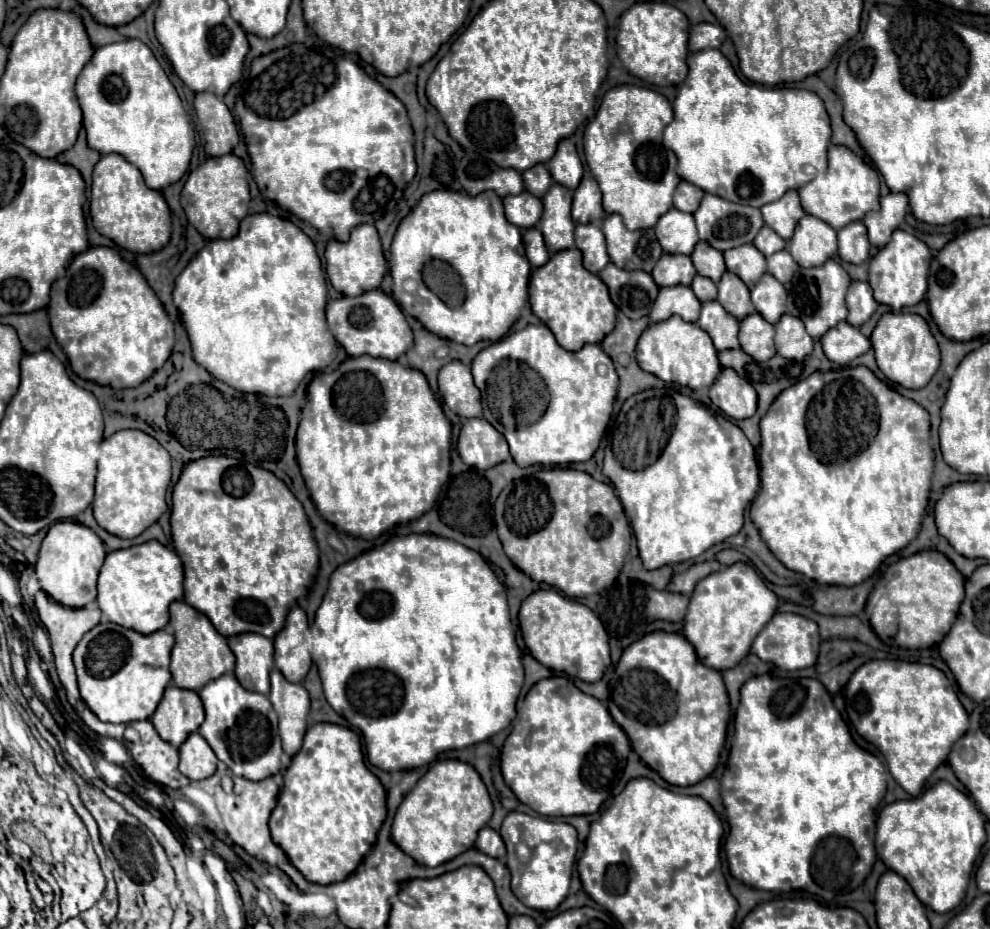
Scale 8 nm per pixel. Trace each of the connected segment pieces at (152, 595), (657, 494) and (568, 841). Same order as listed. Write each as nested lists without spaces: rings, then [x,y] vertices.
[[[150,540],[126,550],[114,550],[106,556],[98,578],[96,602],[110,622],[132,628],[140,634],[152,634],[168,624],[170,602],[184,598],[182,580],[184,568],[180,556],[160,542]]]
[[[668,389],[668,395],[676,404],[678,418],[662,456],[652,466],[634,472],[623,467],[615,459],[610,446],[607,446],[602,470],[604,476],[608,476],[614,484],[624,512],[630,518],[632,530],[638,540],[640,558],[646,570],[656,570],[666,564],[678,564],[696,558],[710,546],[738,534],[744,524],[744,510],[754,500],[760,486],[754,448],[736,424],[730,424],[730,420],[726,420],[724,416],[712,412],[710,408],[688,396],[682,396],[678,391]]]
[[[510,812],[502,822],[500,836],[506,844],[506,866],[512,874],[512,892],[516,898],[534,910],[556,910],[569,893],[570,876],[578,850],[576,828],[566,822],[552,822],[522,812]]]

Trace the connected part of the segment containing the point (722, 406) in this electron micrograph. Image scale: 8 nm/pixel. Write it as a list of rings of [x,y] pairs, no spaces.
[[[724,368],[710,386],[710,400],[732,420],[752,418],[756,414],[756,390],[730,368]]]

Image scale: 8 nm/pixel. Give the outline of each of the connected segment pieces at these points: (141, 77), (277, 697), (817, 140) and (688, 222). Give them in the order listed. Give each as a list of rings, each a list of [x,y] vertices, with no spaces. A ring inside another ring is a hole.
[[[122,40],[96,48],[92,60],[84,66],[82,74],[78,76],[76,96],[84,114],[88,146],[92,150],[98,150],[100,154],[124,156],[142,172],[146,184],[152,190],[162,190],[178,182],[186,174],[194,150],[194,128],[190,124],[190,118],[182,106],[176,88],[172,86],[170,78],[166,76],[156,56],[144,42]]]
[[[276,668],[270,672],[270,684],[272,690],[268,698],[278,714],[278,730],[284,752],[294,756],[302,748],[302,740],[308,728],[306,718],[310,710],[310,698],[302,684],[288,682]]]
[[[700,50],[696,54],[688,56],[688,76],[680,86],[680,92],[674,100],[674,120],[672,124],[666,126],[664,130],[664,142],[674,150],[676,158],[678,158],[678,176],[686,182],[692,182],[694,186],[700,186],[704,192],[716,194],[724,200],[730,202],[740,202],[740,204],[748,204],[748,206],[756,206],[762,208],[768,202],[774,202],[776,198],[782,198],[788,190],[798,190],[800,186],[808,184],[812,180],[812,176],[802,172],[802,164],[812,164],[818,172],[826,170],[826,152],[830,146],[830,136],[832,136],[832,128],[830,128],[830,116],[826,112],[826,106],[822,102],[822,98],[816,92],[810,90],[798,90],[798,88],[764,88],[758,84],[748,84],[744,80],[740,80],[732,68],[732,64],[728,62],[728,58],[720,52],[720,50]]]
[[[676,208],[668,210],[656,224],[656,238],[666,254],[686,254],[690,256],[696,242],[696,224],[692,222],[692,214],[684,214]]]

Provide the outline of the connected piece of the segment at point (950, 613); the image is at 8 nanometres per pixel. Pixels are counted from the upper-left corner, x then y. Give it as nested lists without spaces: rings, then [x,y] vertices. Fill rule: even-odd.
[[[924,550],[914,556],[898,560],[886,570],[882,586],[874,588],[874,592],[870,594],[866,612],[874,632],[880,636],[882,642],[890,646],[898,646],[898,648],[920,650],[920,648],[930,648],[942,642],[942,638],[952,628],[952,622],[956,620],[962,600],[964,600],[964,576],[956,570],[956,566],[944,554],[936,550]]]

